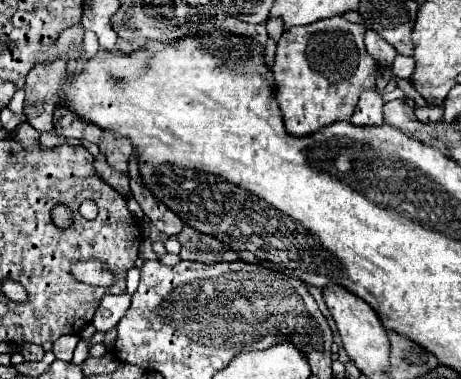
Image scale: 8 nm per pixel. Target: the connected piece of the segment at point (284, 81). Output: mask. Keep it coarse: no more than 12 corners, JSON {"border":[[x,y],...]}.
{"border":[[364,26],[282,34],[276,102],[302,138],[350,120],[376,88]]}

